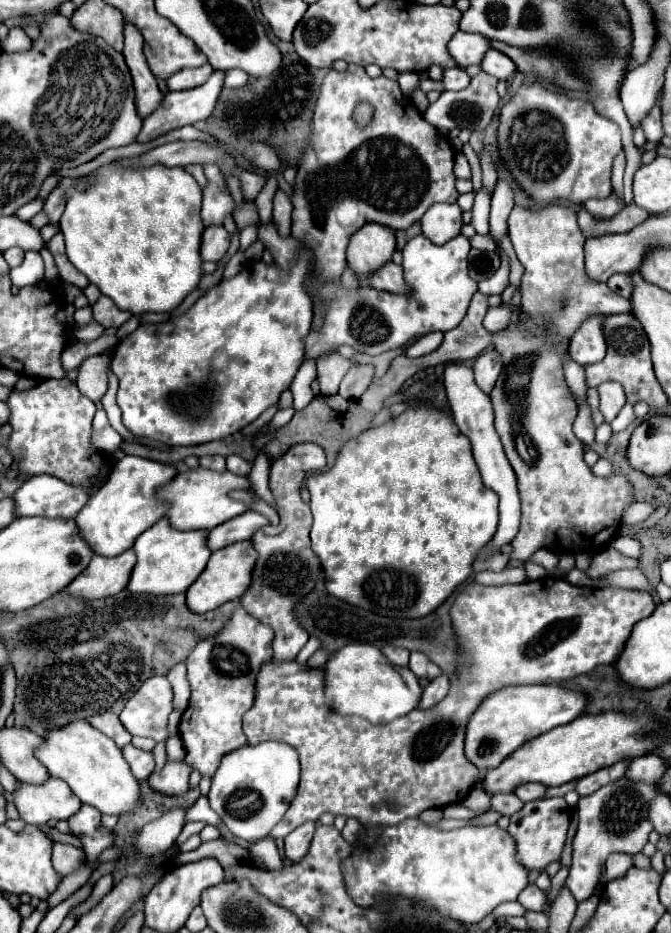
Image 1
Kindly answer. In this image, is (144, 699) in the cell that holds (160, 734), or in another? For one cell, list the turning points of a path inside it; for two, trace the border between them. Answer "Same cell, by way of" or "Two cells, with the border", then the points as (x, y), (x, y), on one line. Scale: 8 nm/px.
Same cell, by way of (144, 722)

